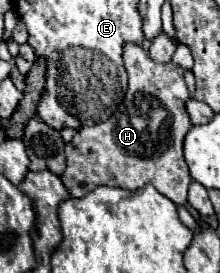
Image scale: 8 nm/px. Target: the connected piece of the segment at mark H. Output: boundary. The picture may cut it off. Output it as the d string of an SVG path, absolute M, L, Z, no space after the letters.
M125 44L123 46L123 60L125 70L129 74L129 90L123 100L123 110L115 112L109 120L95 124L95 126L83 126L75 132L75 138L65 146L67 154L67 168L61 174L63 184L67 186L69 194L75 198L87 196L87 192L93 192L99 186L115 186L129 192L135 192L143 188L145 184L155 184L155 188L165 194L175 204L187 204L187 190L193 182L187 162L183 158L183 138L193 126L185 102L189 98L189 90L183 80L183 70L169 64L155 64L143 48L137 44Z

